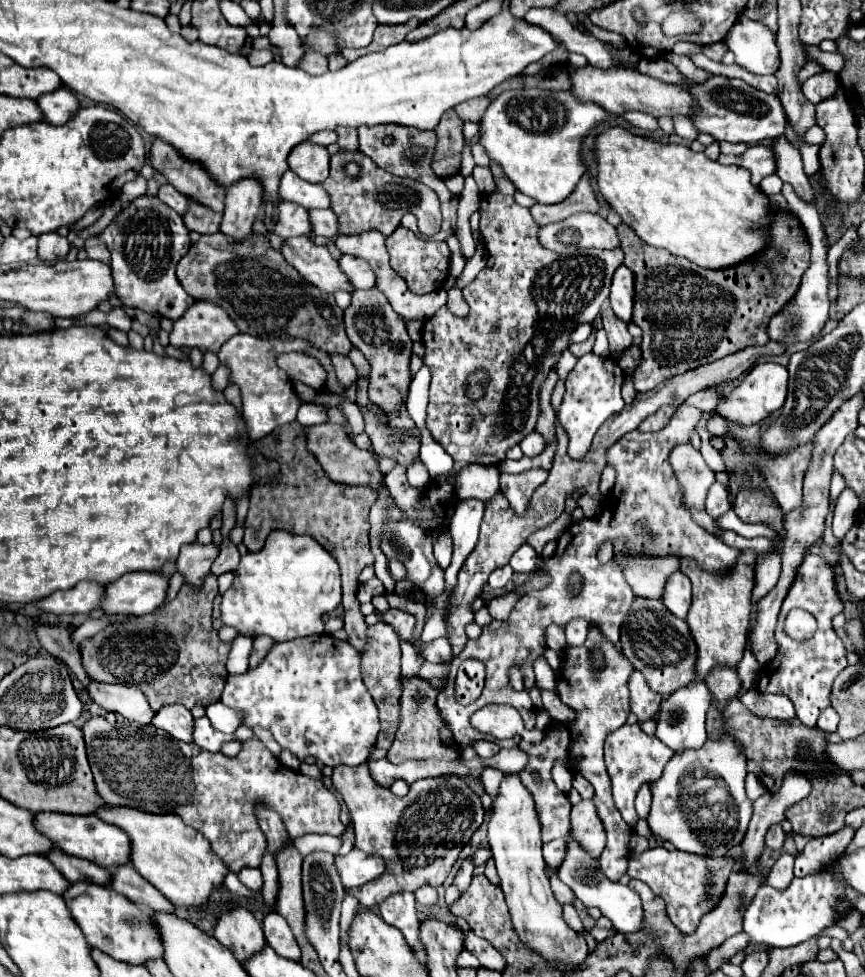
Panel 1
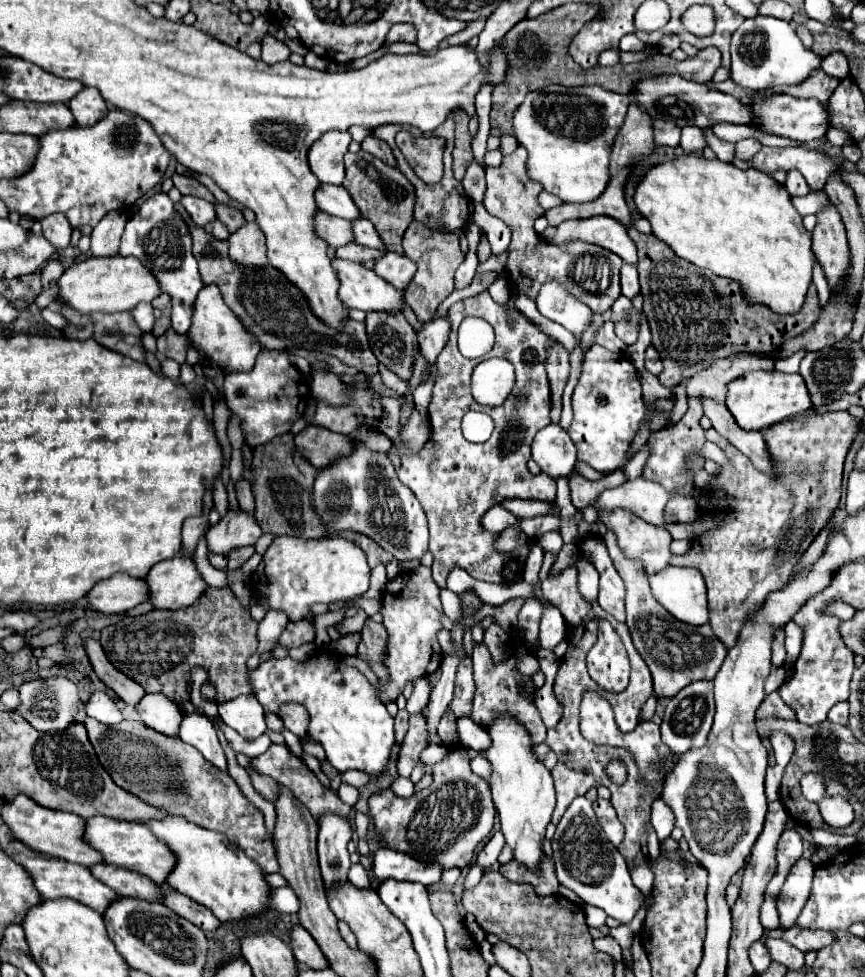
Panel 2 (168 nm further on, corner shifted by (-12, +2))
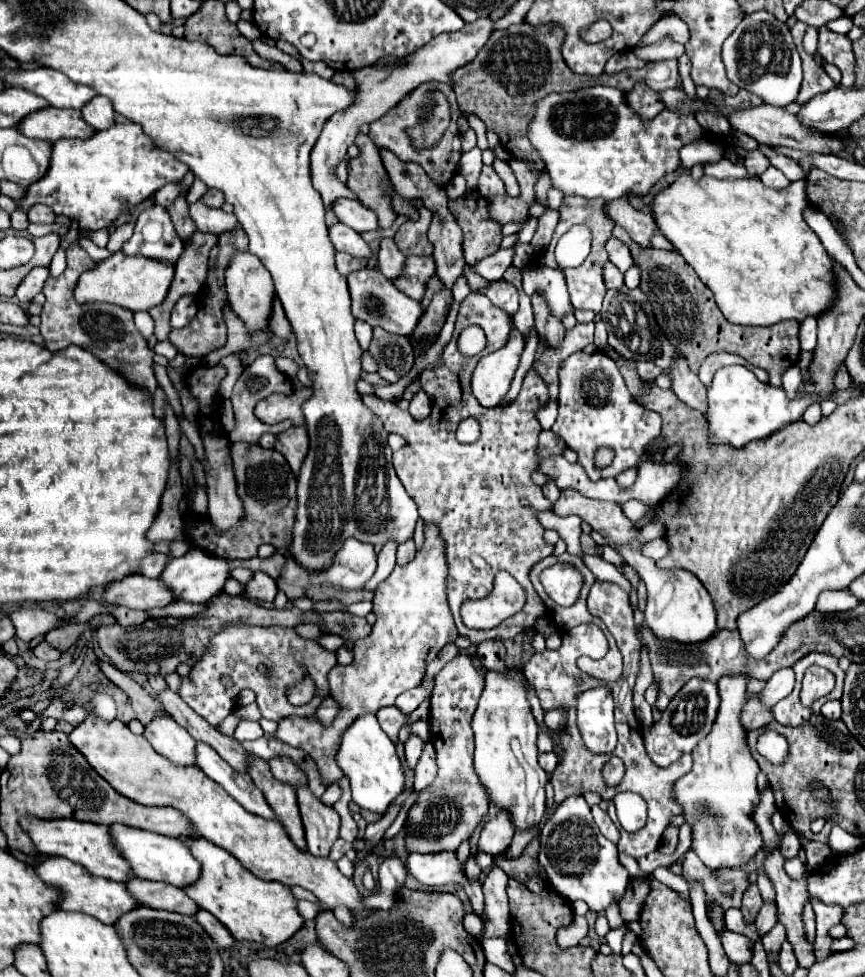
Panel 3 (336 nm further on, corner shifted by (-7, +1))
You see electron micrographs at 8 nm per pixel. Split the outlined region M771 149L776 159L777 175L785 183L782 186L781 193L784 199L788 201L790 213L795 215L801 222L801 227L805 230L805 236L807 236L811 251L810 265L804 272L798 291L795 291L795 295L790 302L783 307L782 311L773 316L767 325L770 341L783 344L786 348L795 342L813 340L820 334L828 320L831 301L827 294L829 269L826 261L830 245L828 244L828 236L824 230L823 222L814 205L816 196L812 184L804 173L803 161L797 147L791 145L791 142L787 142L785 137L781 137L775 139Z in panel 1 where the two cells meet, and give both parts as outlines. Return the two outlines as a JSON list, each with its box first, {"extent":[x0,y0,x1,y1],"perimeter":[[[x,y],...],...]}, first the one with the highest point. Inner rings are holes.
[{"extent":[771,137,816,205],"perimeter":[[[785,137],[775,139],[771,147],[776,159],[777,175],[784,183],[791,184],[803,202],[814,205],[816,196],[809,178],[804,173],[803,161],[795,145]]]},{"extent":[767,183,831,348],"perimeter":[[[785,183],[782,186],[781,193],[784,199],[788,201],[790,213],[795,215],[799,219],[799,222],[801,222],[801,227],[805,230],[805,236],[807,236],[811,251],[810,265],[806,272],[804,272],[798,291],[795,291],[795,295],[791,298],[790,302],[783,307],[782,311],[773,316],[767,325],[770,341],[783,344],[784,348],[786,348],[795,342],[813,340],[820,334],[828,320],[831,301],[827,294],[829,269],[826,261],[830,245],[828,244],[828,236],[815,205],[803,202],[797,196],[791,184]]]}]

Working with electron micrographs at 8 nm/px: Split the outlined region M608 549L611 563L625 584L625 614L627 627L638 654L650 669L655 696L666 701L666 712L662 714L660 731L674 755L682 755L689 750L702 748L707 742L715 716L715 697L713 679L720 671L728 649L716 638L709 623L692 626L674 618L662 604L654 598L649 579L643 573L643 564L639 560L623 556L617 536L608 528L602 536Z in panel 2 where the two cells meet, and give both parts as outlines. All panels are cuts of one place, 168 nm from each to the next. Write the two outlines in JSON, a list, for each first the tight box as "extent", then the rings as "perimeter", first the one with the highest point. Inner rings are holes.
[{"extent":[602,528,728,701],"perimeter":[[[608,528],[602,539],[608,549],[612,565],[616,567],[618,575],[622,577],[625,584],[627,592],[625,624],[632,635],[634,647],[650,669],[654,687],[653,695],[660,701],[666,701],[694,682],[713,681],[720,671],[728,649],[716,638],[709,623],[703,626],[692,626],[674,618],[672,613],[666,611],[666,608],[663,608],[652,595],[649,579],[643,573],[643,564],[639,563],[639,560],[623,556],[613,530]]]},{"extent":[660,680,715,755],"perimeter":[[[701,680],[686,686],[676,693],[676,696],[666,700],[666,712],[662,714],[660,731],[665,742],[674,755],[682,755],[689,750],[702,748],[707,742],[715,716],[715,697],[713,696],[713,681]]]}]

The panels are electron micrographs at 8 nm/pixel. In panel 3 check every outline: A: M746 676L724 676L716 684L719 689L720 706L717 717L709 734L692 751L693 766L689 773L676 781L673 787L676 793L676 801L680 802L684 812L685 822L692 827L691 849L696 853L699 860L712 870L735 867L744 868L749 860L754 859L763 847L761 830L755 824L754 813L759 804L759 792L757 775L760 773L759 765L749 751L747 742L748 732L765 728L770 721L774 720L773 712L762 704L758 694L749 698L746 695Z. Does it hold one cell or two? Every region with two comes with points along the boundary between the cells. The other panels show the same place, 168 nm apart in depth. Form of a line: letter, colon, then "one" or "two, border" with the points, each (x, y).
A: two, border (748, 697), (739, 715), (740, 725), (747, 732)

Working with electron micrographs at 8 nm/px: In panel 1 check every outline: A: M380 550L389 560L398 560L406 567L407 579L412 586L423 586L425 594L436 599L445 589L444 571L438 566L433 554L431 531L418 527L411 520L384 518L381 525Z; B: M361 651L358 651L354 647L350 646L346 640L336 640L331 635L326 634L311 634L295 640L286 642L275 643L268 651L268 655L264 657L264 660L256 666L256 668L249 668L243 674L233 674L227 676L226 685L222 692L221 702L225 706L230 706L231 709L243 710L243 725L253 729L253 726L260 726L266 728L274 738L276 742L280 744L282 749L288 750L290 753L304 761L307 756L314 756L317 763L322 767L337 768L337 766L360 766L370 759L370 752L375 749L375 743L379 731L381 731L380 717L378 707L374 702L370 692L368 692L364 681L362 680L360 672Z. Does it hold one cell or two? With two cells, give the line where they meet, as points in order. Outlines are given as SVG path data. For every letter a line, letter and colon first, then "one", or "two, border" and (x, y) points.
A: one
B: one

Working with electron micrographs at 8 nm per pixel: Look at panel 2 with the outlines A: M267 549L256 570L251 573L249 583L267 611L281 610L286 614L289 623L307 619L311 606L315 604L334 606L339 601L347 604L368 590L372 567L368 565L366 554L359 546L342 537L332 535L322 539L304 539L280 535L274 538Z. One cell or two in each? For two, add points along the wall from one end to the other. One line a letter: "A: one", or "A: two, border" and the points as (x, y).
A: one

